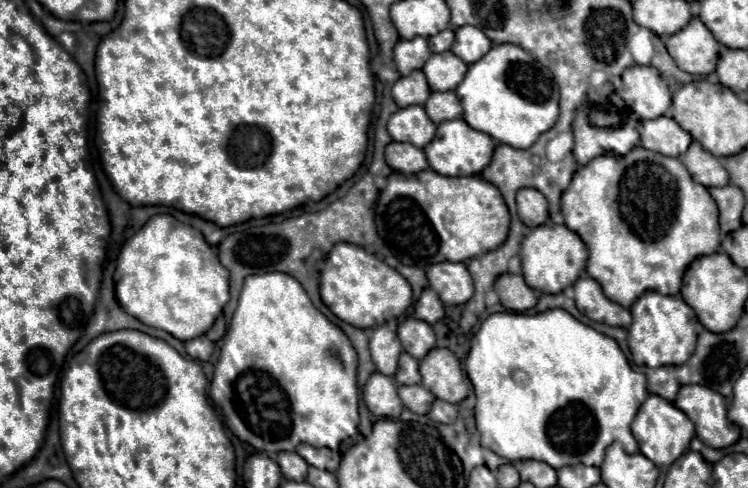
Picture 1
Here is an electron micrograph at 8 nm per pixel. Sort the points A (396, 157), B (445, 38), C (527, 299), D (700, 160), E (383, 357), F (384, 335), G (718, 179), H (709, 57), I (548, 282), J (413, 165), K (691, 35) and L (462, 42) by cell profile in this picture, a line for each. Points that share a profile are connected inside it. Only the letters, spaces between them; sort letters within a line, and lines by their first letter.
A J
B
C
D G
E F
H K
I
L

